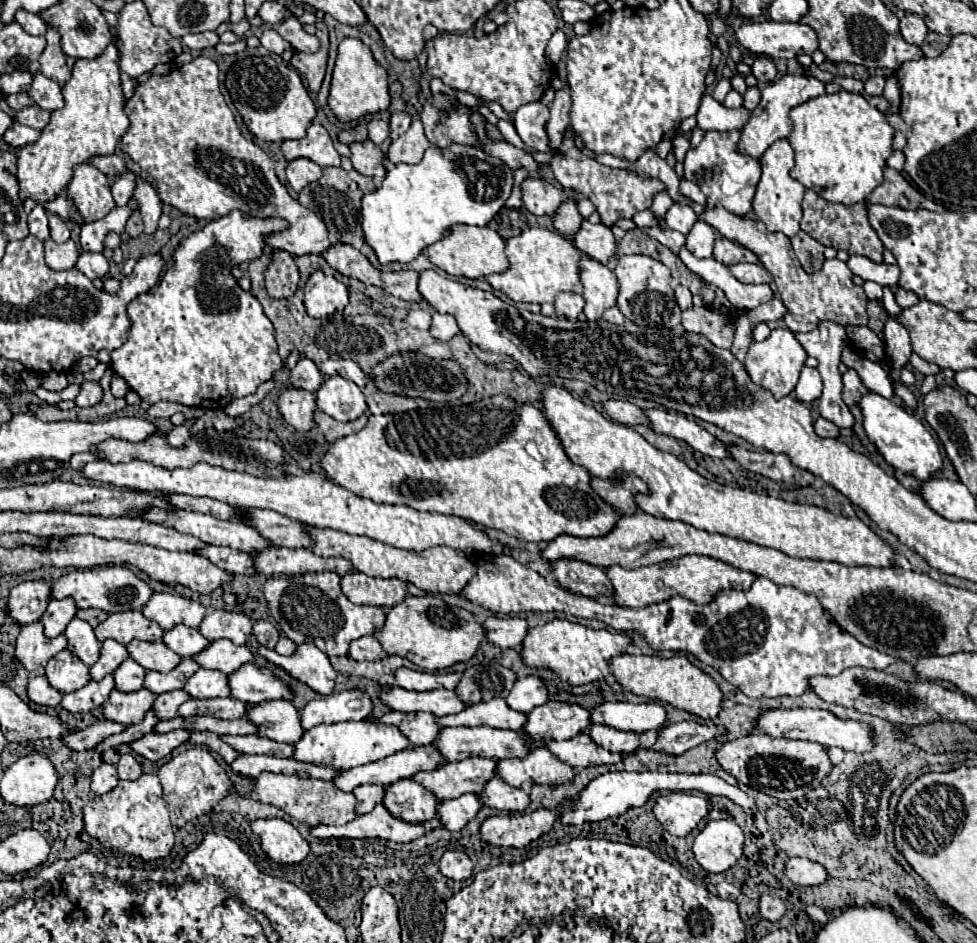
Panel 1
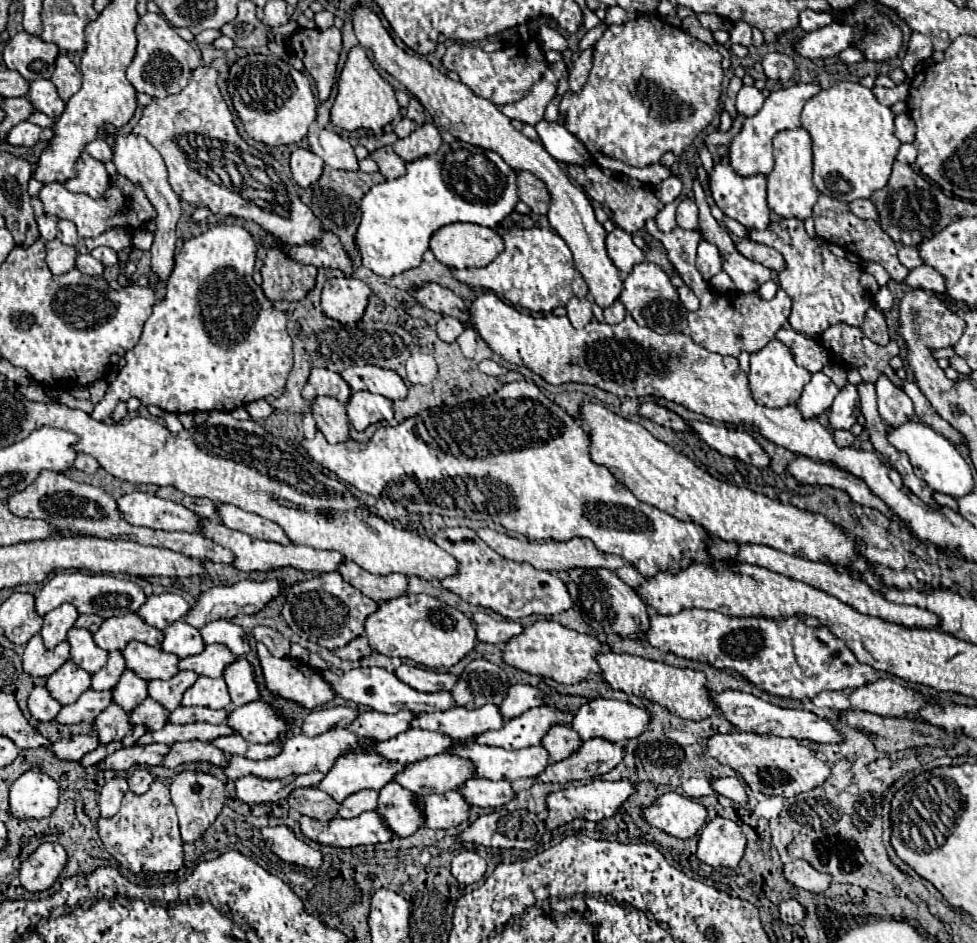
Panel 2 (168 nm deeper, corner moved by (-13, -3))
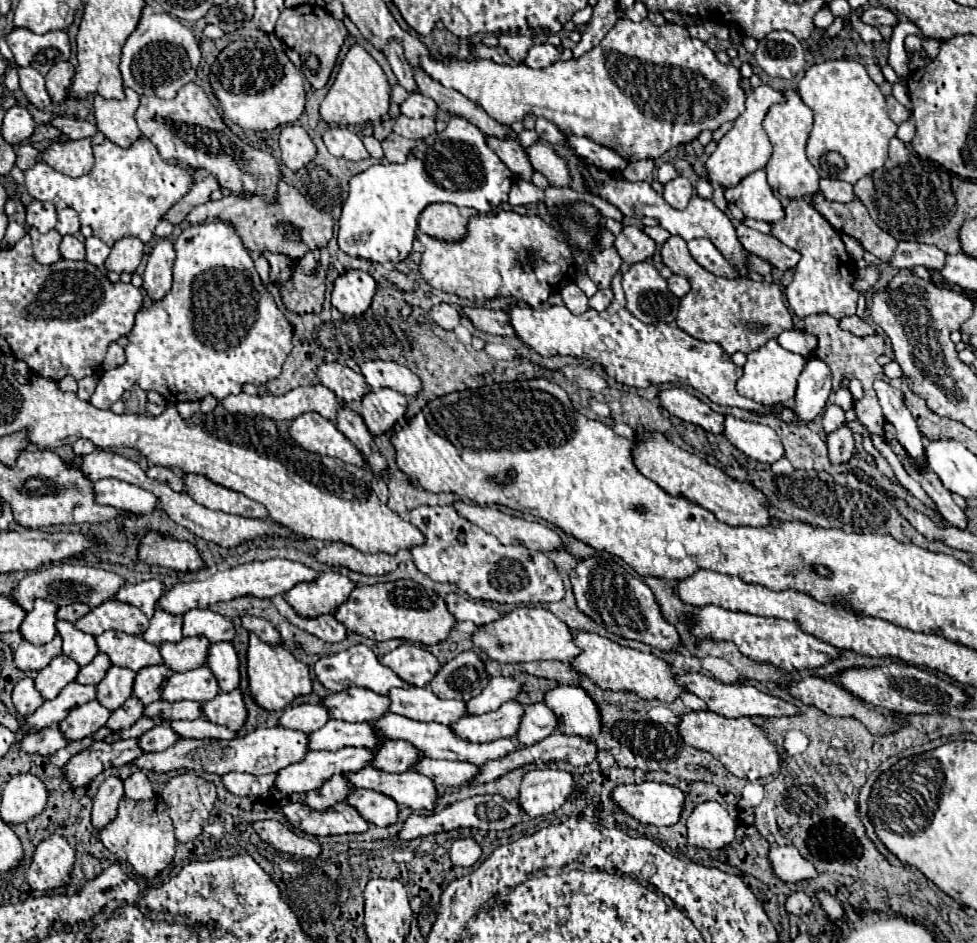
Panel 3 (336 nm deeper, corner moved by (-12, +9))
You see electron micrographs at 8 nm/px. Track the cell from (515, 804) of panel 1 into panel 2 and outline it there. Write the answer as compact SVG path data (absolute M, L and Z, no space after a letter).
M472 778L462 786L464 798L480 808L502 808L510 798L514 798L514 788L510 782L492 782L486 778Z

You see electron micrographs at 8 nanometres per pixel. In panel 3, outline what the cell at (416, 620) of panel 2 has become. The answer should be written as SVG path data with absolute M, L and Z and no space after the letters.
M413 580L381 582L373 586L355 586L349 600L343 602L335 612L335 620L347 630L365 638L383 642L391 638L403 638L419 644L437 644L449 636L455 624L453 614L447 610L445 600L433 590L423 590Z

